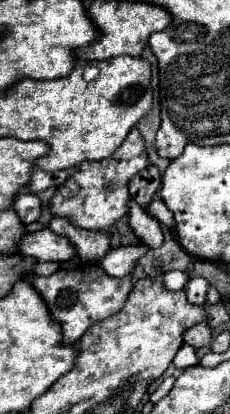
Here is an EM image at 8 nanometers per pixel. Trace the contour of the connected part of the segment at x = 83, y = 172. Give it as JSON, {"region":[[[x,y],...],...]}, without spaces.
{"region":[[[137,128],[129,132],[125,142],[105,160],[101,162],[81,162],[75,170],[71,170],[67,182],[59,188],[59,192],[51,198],[53,216],[67,216],[75,226],[101,230],[113,226],[121,216],[127,214],[131,194],[129,180],[147,166],[147,150],[145,142]]]}

